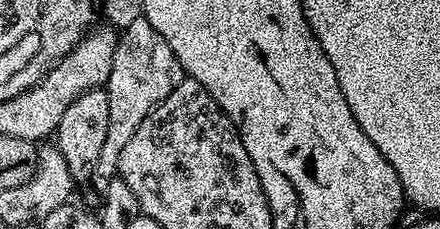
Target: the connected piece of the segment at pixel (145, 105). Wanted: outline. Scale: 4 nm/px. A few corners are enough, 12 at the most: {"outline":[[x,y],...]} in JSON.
{"outline":[[139,18],[120,32],[96,178],[117,175],[135,129],[185,78]]}

